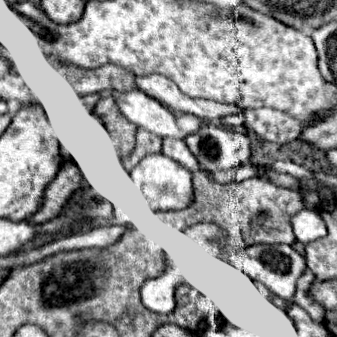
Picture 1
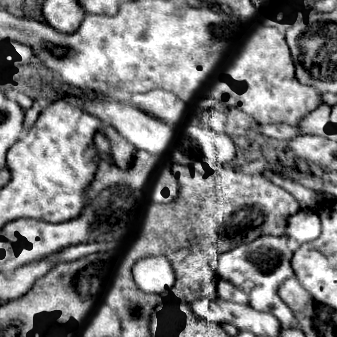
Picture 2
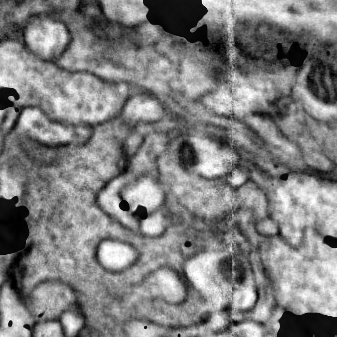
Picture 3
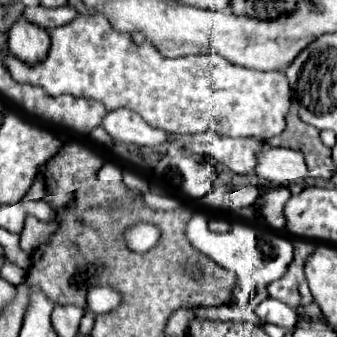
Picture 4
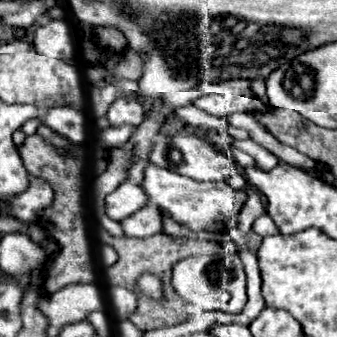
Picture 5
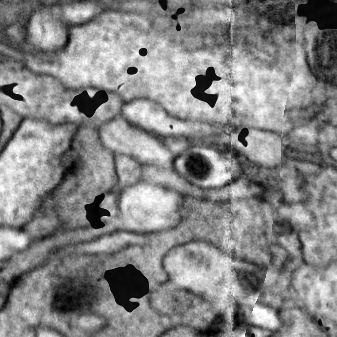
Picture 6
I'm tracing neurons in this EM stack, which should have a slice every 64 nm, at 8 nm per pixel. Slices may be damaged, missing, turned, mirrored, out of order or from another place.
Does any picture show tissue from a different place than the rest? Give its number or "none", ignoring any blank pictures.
none

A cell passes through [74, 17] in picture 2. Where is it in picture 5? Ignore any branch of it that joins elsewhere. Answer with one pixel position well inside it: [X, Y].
[57, 40]

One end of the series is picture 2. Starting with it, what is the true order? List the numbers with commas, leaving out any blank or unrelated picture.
2, 1, 6, 4, 3, 5

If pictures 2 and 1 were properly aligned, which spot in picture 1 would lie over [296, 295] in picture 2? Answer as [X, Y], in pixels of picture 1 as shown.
[317, 296]

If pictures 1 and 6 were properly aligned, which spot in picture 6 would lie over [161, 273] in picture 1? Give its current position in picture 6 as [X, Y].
[171, 277]

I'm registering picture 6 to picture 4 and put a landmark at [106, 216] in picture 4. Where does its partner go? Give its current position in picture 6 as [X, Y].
[84, 250]

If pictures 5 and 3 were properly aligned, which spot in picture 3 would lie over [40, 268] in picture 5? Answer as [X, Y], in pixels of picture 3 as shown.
[14, 267]

